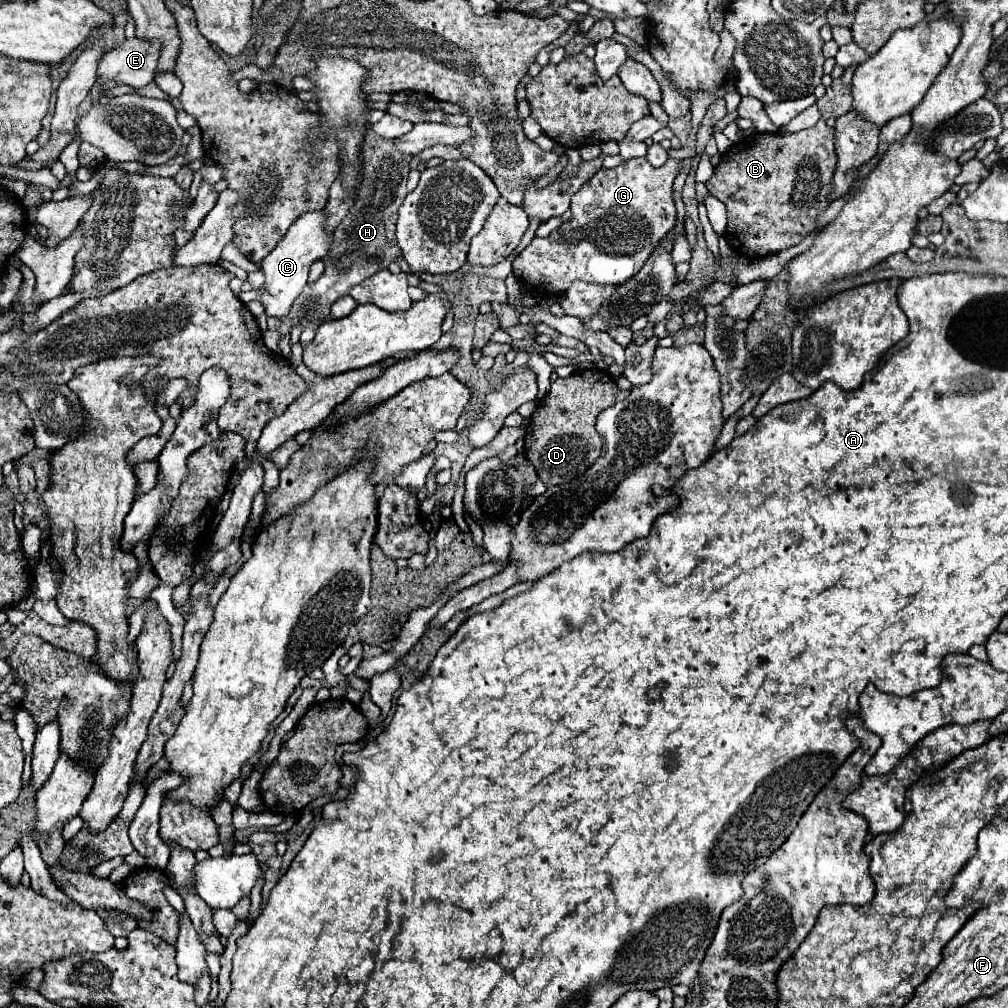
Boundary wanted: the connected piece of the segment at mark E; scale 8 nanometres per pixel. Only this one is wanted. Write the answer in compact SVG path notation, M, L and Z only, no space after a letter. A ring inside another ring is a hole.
M126 38L118 48L108 50L98 64L98 84L120 82L144 88L154 80L160 58L160 40Z

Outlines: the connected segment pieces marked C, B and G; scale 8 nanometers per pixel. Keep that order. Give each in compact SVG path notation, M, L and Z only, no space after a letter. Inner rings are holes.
M306 212L302 214L284 234L284 238L276 244L276 248L262 260L262 270L266 274L266 284L260 300L266 306L268 316L286 316L292 302L298 298L308 280L308 270L312 262L324 260L332 246L332 232L326 230L326 212Z
M850 64L844 74L834 80L822 98L816 104L822 112L822 118L814 128L800 130L796 134L752 134L738 144L730 146L728 152L722 154L722 162L714 168L712 177L706 182L710 194L726 204L728 208L728 228L726 242L738 256L748 260L760 260L766 254L776 254L784 248L798 244L806 234L814 232L816 218L830 204L832 192L832 176L836 170L836 152L834 152L834 130L826 126L828 117L840 117L852 110L852 76L858 64Z
M632 158L620 166L598 170L572 196L572 220L556 228L548 238L534 238L512 262L512 272L534 294L562 294L574 280L592 284L624 284L638 274L658 242L672 232L676 224L676 208L672 200L672 182L680 170L678 160L666 160L664 166L654 168L646 158Z

